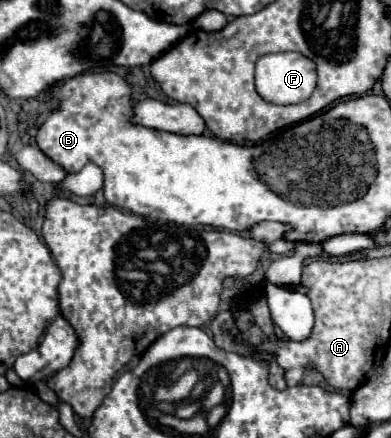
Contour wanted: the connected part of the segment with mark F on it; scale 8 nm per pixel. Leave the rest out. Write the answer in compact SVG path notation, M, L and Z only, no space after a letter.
M274 53L256 61L256 91L270 103L290 105L306 101L316 87L316 67L300 53Z

